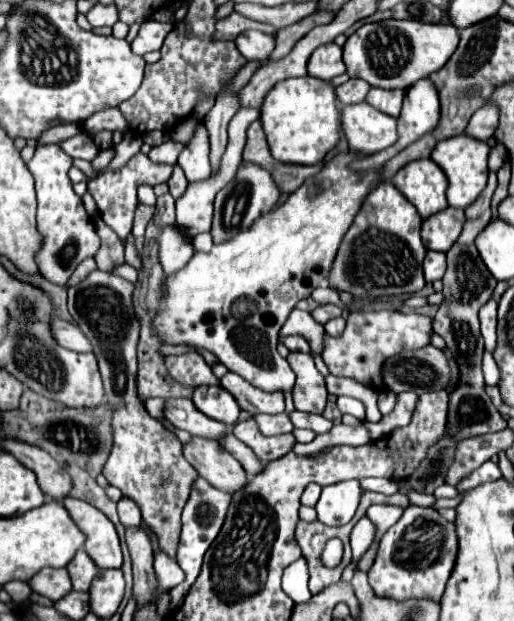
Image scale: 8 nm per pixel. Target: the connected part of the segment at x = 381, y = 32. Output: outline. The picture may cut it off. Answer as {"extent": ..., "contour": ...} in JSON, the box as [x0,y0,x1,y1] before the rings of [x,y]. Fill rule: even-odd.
{"extent":[343,20,459,90],"contour":[[[381,20],[373,24],[363,24],[353,32],[343,46],[343,62],[351,78],[367,80],[371,86],[385,90],[407,90],[417,80],[427,78],[445,66],[459,44],[459,30],[445,24],[427,24],[419,20]]]}

